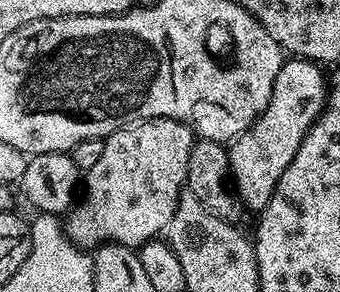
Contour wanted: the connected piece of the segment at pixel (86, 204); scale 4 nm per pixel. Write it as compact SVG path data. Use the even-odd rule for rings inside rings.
M147 119L113 131L105 139L99 162L84 172L83 194L76 206L68 212L69 220L64 220L65 234L70 241L82 249L96 249L102 243L118 243L140 249L147 241L168 232L169 222L186 186L187 161L194 142L195 136L187 124L174 119Z

